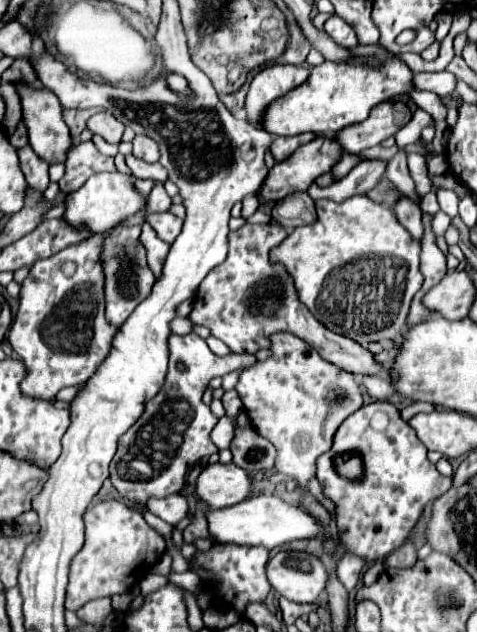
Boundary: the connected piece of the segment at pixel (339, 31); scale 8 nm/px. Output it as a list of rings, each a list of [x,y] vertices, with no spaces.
[[[332,16],[332,18],[328,18],[326,24],[324,24],[324,30],[334,38],[336,44],[342,44],[344,48],[354,48],[354,46],[358,44],[352,26],[346,24],[340,16]]]

